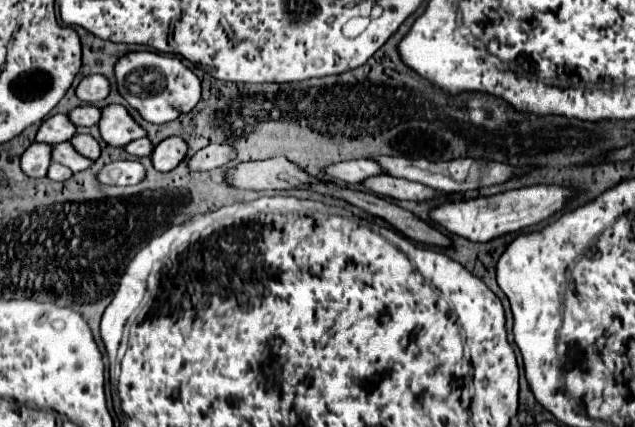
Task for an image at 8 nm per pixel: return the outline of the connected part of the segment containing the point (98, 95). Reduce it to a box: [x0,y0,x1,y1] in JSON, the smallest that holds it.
[75,74,109,104]

